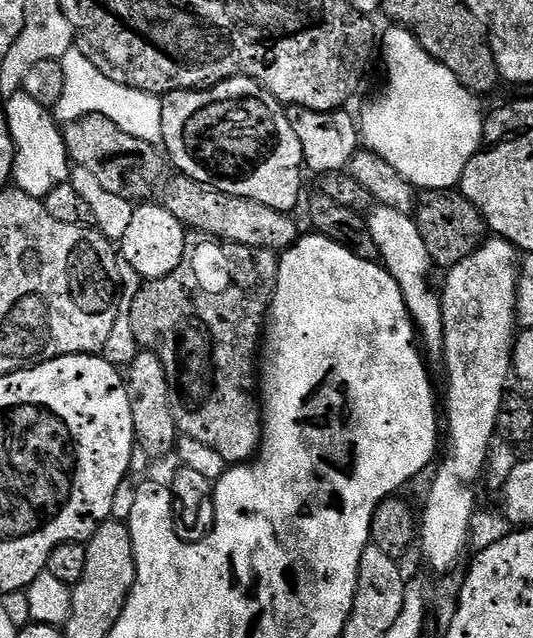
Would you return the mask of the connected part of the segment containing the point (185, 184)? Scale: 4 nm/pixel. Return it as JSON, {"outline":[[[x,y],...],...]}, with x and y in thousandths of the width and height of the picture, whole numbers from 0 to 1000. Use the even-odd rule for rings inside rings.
{"outline":[[[326,274],[300,296],[300,320],[351,361],[368,364],[386,375],[426,378],[475,390],[512,390],[535,393],[559,376],[563,361],[546,335],[527,334],[510,324],[495,324],[495,318],[480,318],[473,312],[458,312],[450,306],[428,306],[420,299],[405,299],[398,292],[368,287],[356,277]]]}

